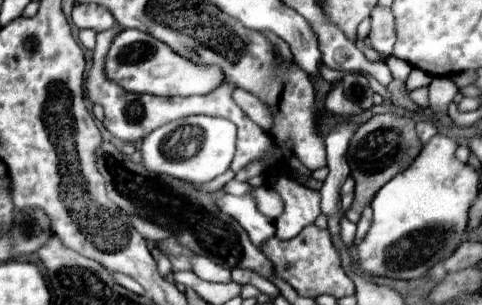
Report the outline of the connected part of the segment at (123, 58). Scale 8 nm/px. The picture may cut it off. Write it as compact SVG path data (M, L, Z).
M124 30L106 56L106 74L128 92L146 92L156 96L194 96L210 94L224 84L224 74L218 66L196 64L182 58L168 44L158 42L154 36L140 30Z

